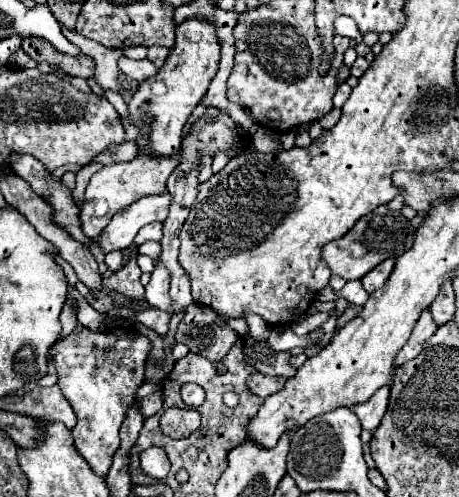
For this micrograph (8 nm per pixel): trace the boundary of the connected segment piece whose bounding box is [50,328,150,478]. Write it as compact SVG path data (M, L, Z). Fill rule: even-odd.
M84 328L80 336L70 334L58 340L50 352L58 372L58 386L78 416L72 428L74 446L88 466L106 478L112 456L120 446L120 424L128 406L134 402L138 386L144 382L144 362L150 352L150 340L142 334L136 336L130 328L122 328L122 332L92 332Z

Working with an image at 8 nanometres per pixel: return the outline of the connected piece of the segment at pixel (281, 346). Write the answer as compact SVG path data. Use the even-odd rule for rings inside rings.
M289 327L281 333L274 332L274 329L272 329L267 343L270 349L275 352L289 351L295 347L306 347L311 342L318 342L322 334L321 328L311 331L307 336L297 336Z

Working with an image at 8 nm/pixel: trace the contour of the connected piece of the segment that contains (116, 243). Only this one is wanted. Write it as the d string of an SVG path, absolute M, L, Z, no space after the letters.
M168 192L142 198L140 202L134 202L132 206L114 214L114 218L100 232L96 242L100 244L102 254L126 250L132 246L132 240L142 226L150 222L164 222L166 216L168 216Z

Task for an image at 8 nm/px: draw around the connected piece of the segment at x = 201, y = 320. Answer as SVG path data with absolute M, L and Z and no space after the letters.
M190 304L176 330L176 342L182 342L190 352L218 362L238 340L238 334L214 312L200 304Z

